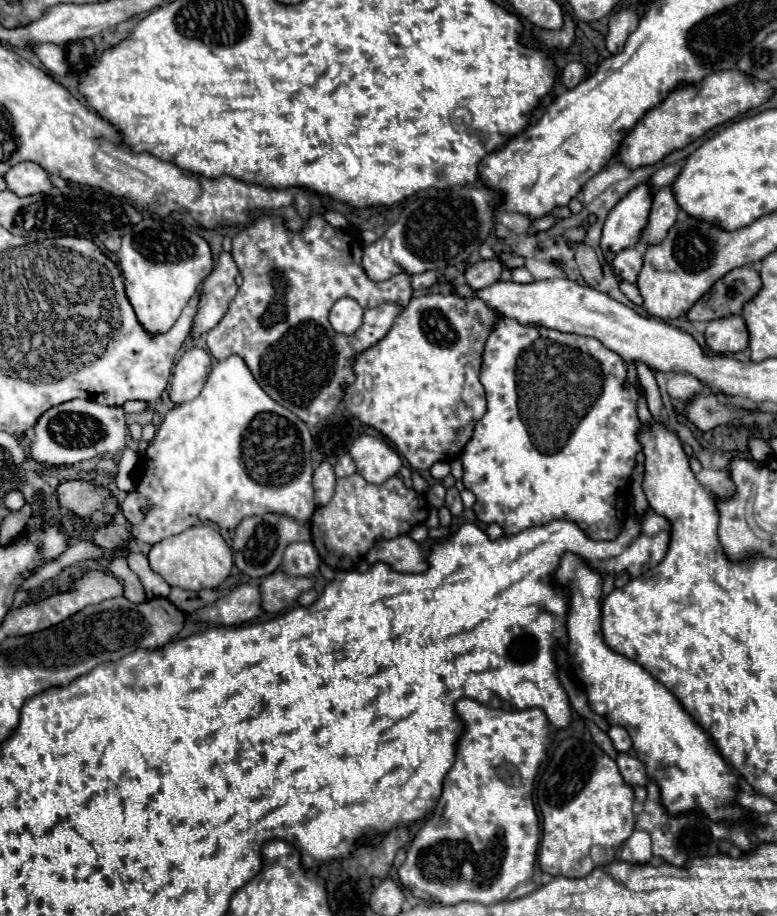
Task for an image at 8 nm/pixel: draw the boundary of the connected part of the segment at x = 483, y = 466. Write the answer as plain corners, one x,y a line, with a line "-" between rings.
501,319
485,343
483,363
481,363
481,383
487,393
487,413
475,425
475,433
461,453
463,471
465,471
463,483
477,497
473,505
477,519
487,525
499,523
505,535
515,535
521,529
527,529
533,525
545,525
555,519
567,519
567,521
577,523
595,541
615,539
623,525
623,517
627,513
625,507
627,507
627,493
629,493
629,477
635,467
635,455
641,451
641,445
637,441
637,431
641,425
637,417
637,389
627,385
625,361
617,353
603,349
603,345
599,345
599,341
595,341
593,337
559,333
555,329
543,329
543,327
525,327
515,319

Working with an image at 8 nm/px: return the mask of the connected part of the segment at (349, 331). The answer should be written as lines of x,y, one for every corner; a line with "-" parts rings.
339,299
329,313
331,327
341,335
353,335
363,323
363,307
355,299

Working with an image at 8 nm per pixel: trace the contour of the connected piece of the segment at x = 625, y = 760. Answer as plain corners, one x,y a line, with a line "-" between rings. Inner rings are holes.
619,753
617,757
617,767
625,779
625,783
629,787
635,787
635,785
645,785
647,783
647,775
645,775
645,769
643,769
643,763
627,753

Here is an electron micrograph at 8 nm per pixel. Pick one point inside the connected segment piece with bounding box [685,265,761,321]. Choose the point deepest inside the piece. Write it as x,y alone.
726,297

